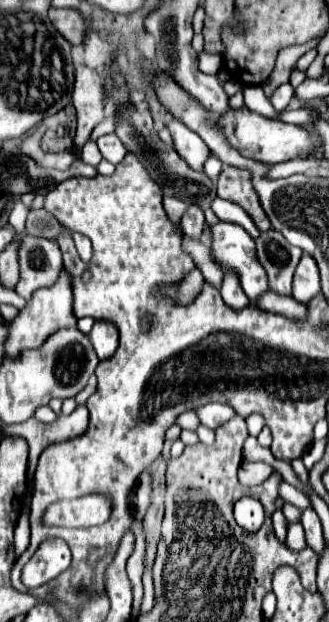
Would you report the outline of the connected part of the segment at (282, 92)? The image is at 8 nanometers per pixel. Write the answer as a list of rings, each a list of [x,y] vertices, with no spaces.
[[[283,83],[283,85],[279,85],[277,87],[277,91],[273,93],[273,97],[271,97],[271,103],[273,103],[273,107],[277,109],[277,111],[283,111],[285,107],[287,107],[287,103],[289,103],[289,99],[293,97],[293,87],[291,87],[291,83]]]

